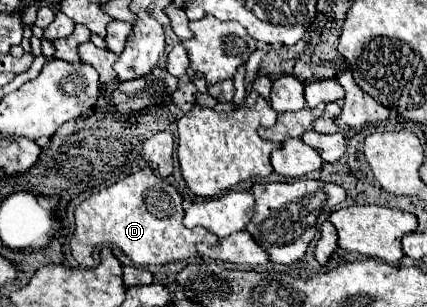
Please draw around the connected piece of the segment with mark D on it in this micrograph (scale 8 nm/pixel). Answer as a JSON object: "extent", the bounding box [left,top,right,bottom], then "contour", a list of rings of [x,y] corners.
{"extent":[69,169,219,267],"contour":[[[141,169],[117,181],[115,185],[91,195],[75,209],[75,233],[69,243],[73,259],[83,267],[91,267],[91,255],[95,247],[103,247],[103,245],[117,245],[137,265],[165,265],[169,261],[183,261],[191,257],[195,259],[199,243],[215,245],[219,239],[211,235],[211,231],[207,229],[199,229],[199,227],[187,229],[183,225],[183,217],[185,217],[185,209],[183,209],[181,193],[173,185],[157,177],[153,169]]]}

